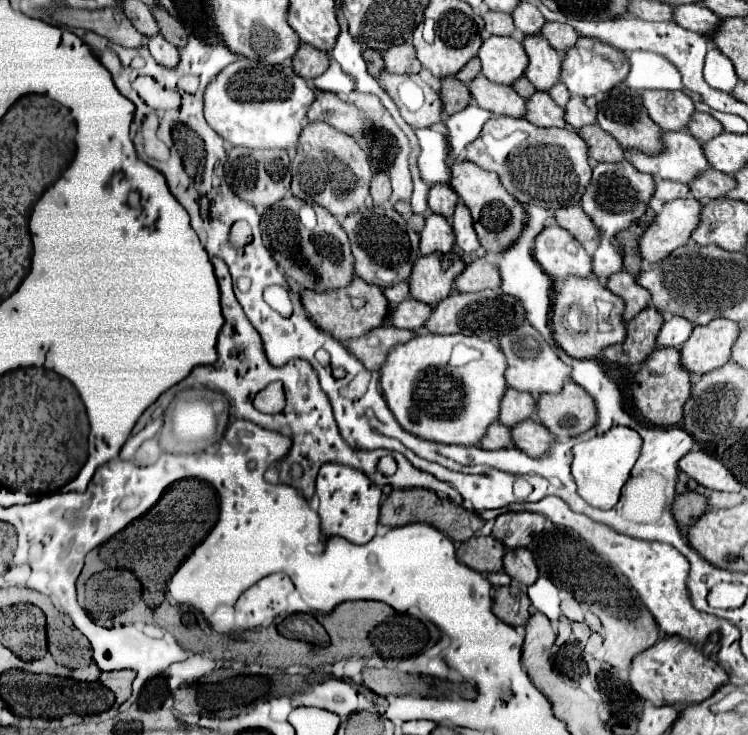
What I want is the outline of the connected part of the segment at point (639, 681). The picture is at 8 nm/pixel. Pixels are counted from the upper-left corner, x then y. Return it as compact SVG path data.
M667 636L659 640L653 648L641 652L633 660L629 670L629 680L633 690L649 700L653 706L673 706L673 704L693 704L703 702L713 696L721 684L727 684L729 674L721 664L707 658L697 646L681 640L679 636Z

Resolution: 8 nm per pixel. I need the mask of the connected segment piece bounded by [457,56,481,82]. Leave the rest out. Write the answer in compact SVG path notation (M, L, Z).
M475 56L475 58L471 58L471 60L463 66L463 70L457 72L457 78L461 78L463 82L473 80L473 76L477 76L479 70L481 70L481 64L479 64L479 60L477 60L477 56Z

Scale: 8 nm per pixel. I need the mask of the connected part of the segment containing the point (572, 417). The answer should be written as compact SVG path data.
M565 382L561 392L537 398L537 418L553 438L575 438L595 424L595 402L579 384Z

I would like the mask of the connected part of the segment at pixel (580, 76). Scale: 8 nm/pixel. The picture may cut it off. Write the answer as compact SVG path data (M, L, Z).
M579 36L577 44L563 52L561 62L561 82L567 86L571 94L577 96L595 96L597 92L607 92L625 80L625 72L629 72L629 62L625 54L601 40Z

